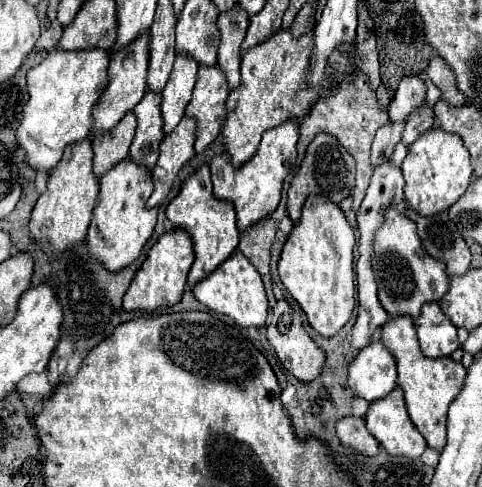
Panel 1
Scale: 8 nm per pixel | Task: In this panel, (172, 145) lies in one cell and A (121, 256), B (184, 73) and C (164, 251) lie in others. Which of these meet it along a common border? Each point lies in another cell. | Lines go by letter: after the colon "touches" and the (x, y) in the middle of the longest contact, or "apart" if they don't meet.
A: touches (151, 193)
B: touches (175, 127)
C: apart

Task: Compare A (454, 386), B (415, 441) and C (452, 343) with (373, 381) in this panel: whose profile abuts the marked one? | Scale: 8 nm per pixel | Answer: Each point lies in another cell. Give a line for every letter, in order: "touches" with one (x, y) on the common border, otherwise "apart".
A: touches (393, 358)
B: touches (384, 396)
C: apart

